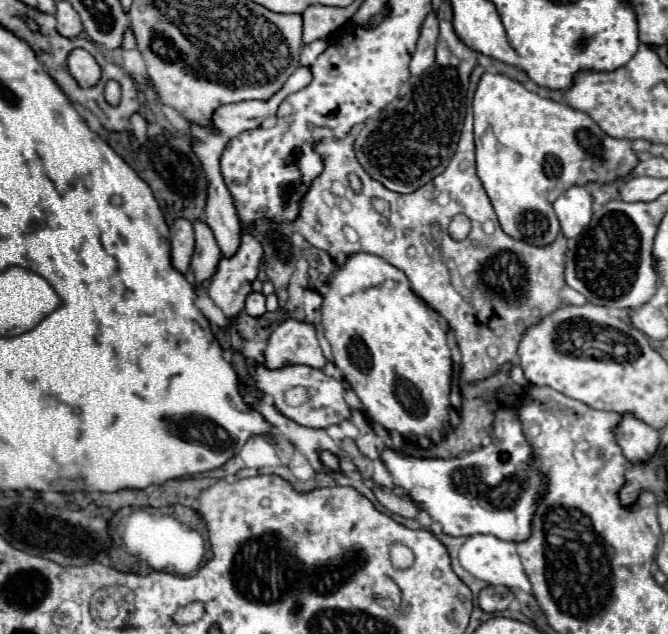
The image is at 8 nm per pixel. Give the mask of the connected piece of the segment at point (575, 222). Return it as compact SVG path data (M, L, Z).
M569 187L555 203L553 209L557 213L561 233L571 239L577 237L591 221L593 215L593 197L585 187Z

